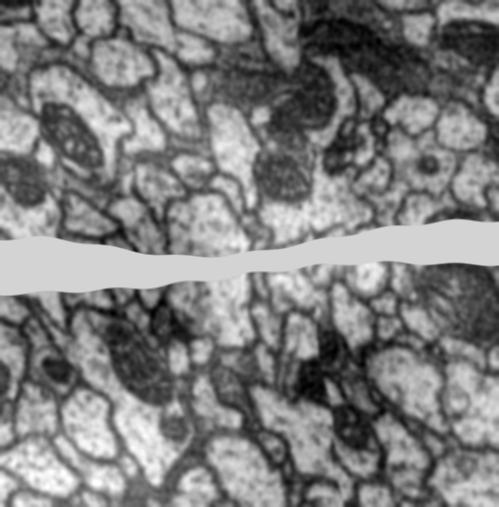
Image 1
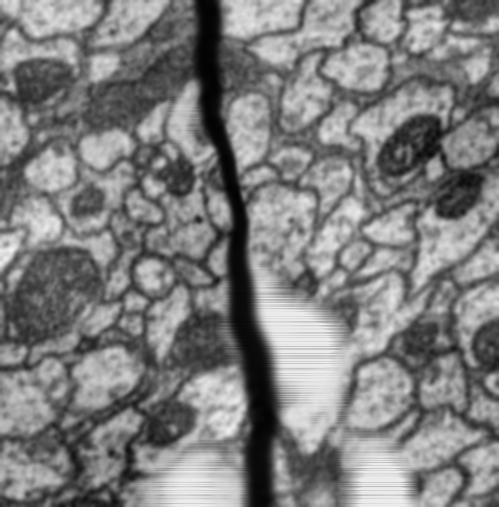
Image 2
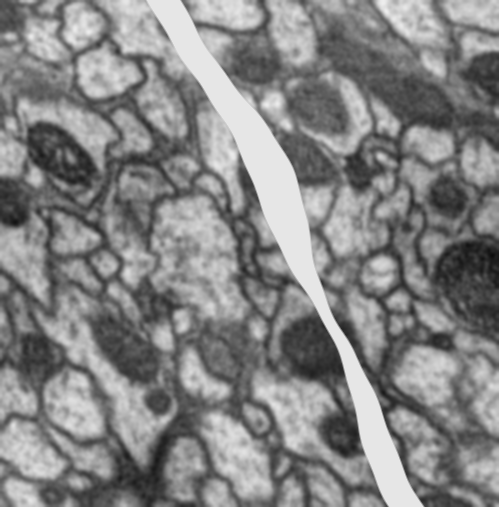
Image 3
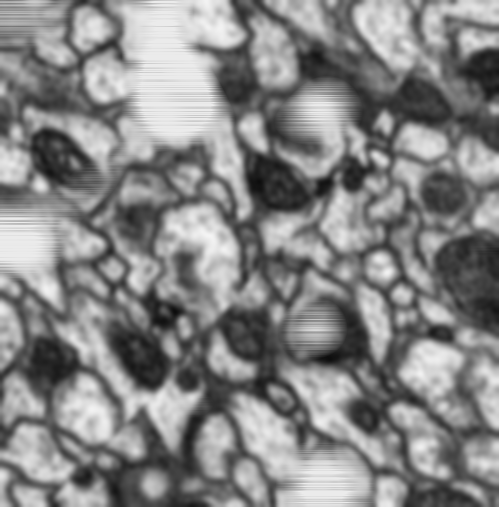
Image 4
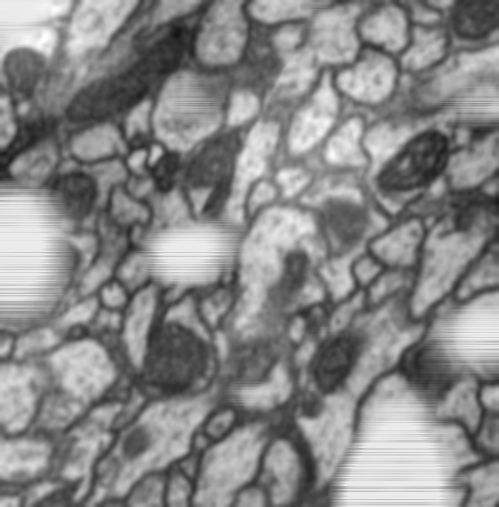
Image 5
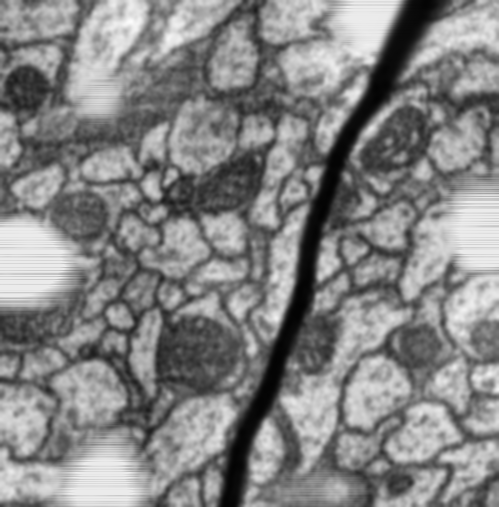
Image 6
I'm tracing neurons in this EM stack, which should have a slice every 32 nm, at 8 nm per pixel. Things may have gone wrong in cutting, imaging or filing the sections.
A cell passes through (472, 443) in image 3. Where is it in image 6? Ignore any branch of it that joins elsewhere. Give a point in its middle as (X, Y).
(34, 482)

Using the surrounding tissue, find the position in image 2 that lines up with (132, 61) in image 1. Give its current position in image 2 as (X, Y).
(346, 65)

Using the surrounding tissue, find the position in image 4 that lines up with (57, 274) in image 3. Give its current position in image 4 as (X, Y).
(65, 277)

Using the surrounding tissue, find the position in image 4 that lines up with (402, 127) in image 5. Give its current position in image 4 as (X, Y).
(78, 126)

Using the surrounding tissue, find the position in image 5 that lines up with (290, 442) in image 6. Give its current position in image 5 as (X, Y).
(303, 464)

